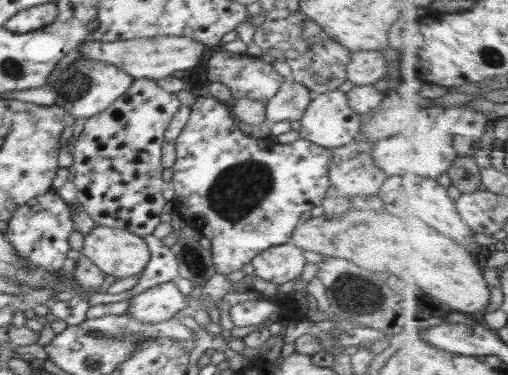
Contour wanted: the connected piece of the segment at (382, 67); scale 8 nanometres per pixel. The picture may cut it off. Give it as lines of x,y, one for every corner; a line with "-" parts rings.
375,50
350,51
347,78
354,85
376,86
386,76
385,53

